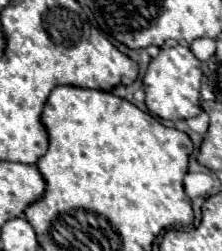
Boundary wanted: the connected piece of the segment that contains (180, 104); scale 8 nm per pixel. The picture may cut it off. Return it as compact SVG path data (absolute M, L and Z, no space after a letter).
M173 45L173 47L161 47L159 55L151 59L147 73L143 77L143 89L145 89L145 105L149 113L157 115L159 119L189 119L197 117L201 113L201 61L191 53L187 45Z

